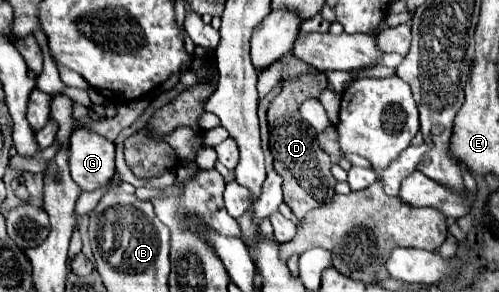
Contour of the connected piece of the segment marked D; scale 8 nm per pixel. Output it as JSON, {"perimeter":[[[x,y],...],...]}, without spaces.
{"perimeter":[[[308,72],[292,80],[282,82],[282,92],[272,100],[268,108],[268,126],[270,126],[270,150],[274,154],[274,168],[284,178],[284,202],[296,212],[296,218],[302,220],[306,212],[312,210],[312,204],[322,204],[326,200],[326,180],[334,180],[330,174],[332,160],[318,146],[314,128],[310,128],[300,118],[300,104],[310,96],[320,96],[328,80],[324,72]]]}

